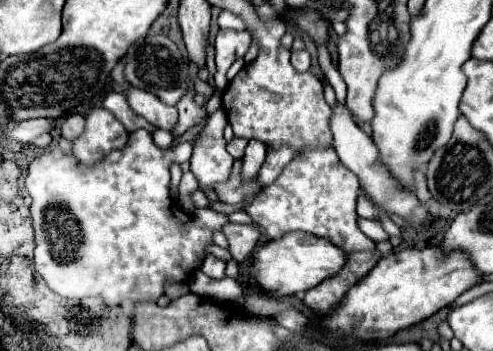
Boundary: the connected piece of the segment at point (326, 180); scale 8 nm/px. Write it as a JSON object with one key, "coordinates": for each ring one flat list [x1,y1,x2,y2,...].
{"coordinates":[[313,150,313,154,299,154,285,166,277,182,265,186,253,204,245,208,259,228,277,226,281,232,303,230,315,236,333,240,345,252,375,250,375,242,369,240,357,226,357,194,359,182,351,170,345,170,335,150]]}

